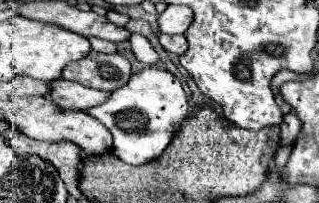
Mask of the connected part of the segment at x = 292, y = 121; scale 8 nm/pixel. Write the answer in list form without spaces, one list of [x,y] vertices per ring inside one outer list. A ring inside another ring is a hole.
[[[289,112],[285,116],[285,122],[283,122],[283,128],[281,128],[281,144],[291,144],[295,142],[295,138],[299,136],[299,130],[301,130],[303,122],[297,118],[295,112]]]

